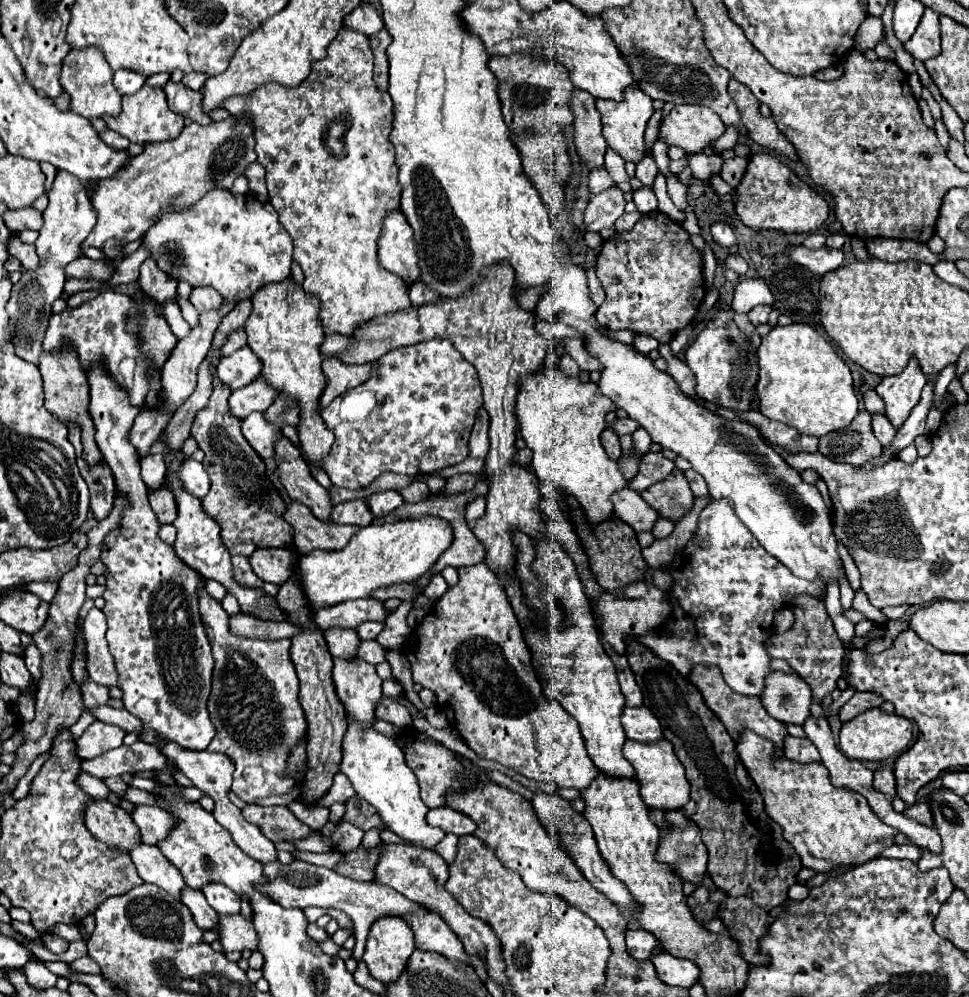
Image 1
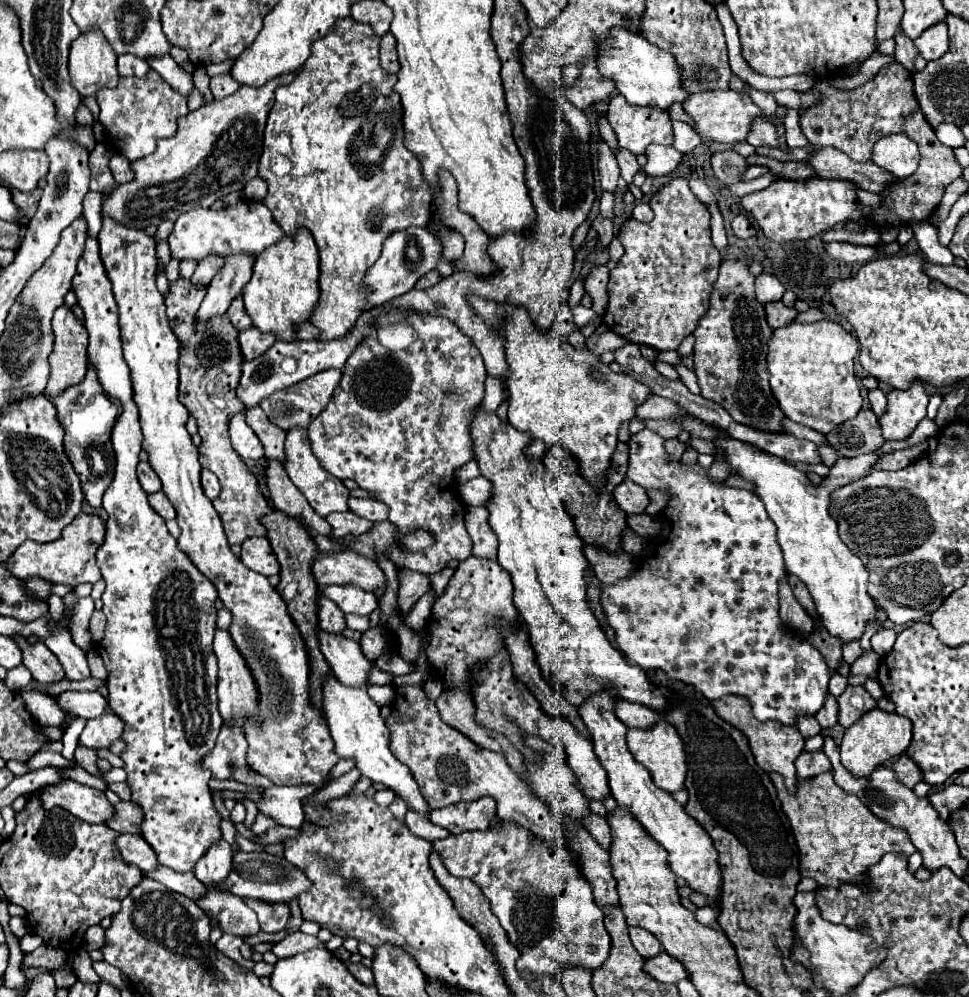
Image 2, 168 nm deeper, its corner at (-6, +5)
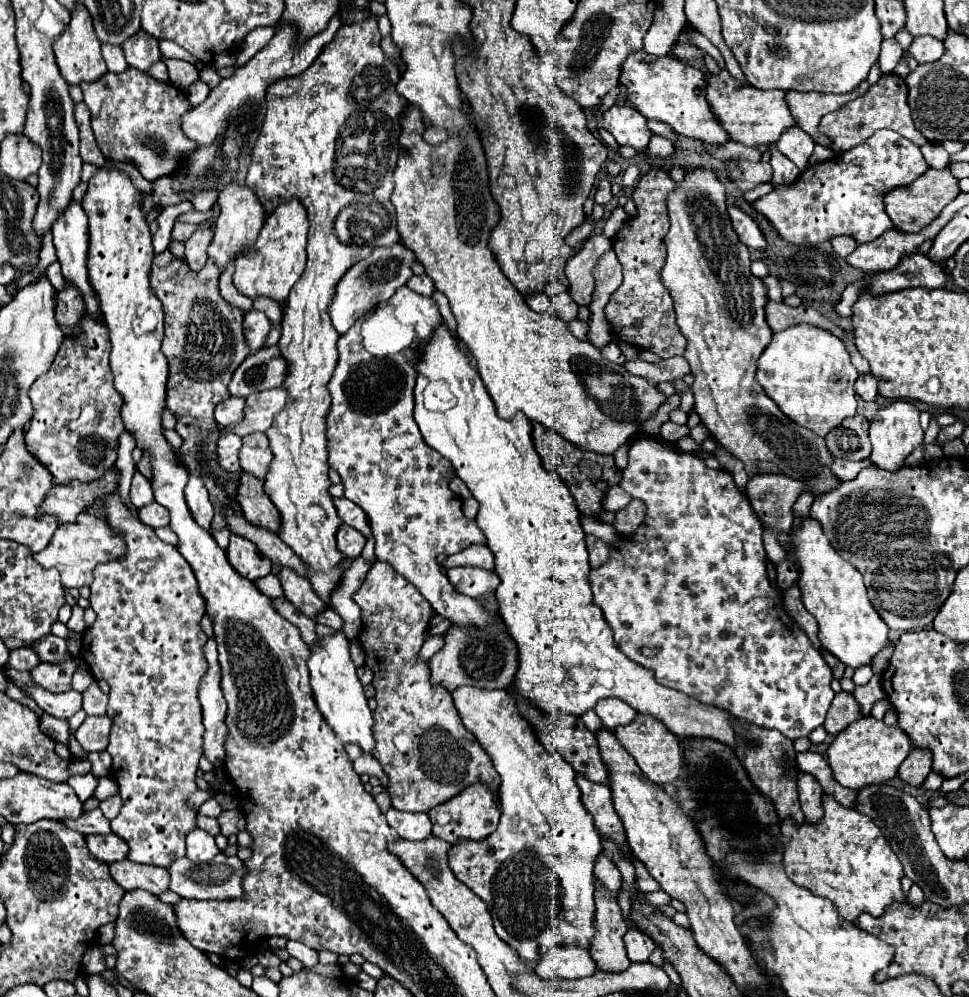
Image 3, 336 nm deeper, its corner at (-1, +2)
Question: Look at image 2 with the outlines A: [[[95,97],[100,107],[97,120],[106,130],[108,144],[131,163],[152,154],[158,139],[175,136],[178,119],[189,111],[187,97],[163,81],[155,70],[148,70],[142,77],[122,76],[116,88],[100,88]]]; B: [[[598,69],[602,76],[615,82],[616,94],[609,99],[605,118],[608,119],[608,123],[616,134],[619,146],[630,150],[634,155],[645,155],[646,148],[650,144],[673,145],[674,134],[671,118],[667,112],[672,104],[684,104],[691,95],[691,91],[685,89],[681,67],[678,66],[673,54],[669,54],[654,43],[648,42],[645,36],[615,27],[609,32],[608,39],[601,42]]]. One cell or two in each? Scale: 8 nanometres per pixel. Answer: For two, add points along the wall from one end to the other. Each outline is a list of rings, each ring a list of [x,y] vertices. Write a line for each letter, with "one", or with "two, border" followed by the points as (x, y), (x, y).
A: one
B: two, border (616, 93), (618, 92), (629, 103), (653, 106), (666, 113)

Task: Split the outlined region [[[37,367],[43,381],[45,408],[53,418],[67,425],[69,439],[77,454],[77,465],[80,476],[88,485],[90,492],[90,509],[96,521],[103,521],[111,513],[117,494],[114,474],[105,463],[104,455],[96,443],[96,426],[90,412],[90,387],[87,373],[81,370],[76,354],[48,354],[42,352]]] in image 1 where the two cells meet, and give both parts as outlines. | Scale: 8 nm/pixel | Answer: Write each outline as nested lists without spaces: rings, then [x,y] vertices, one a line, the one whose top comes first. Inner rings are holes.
[[[42,352],[37,367],[43,381],[43,393],[45,396],[45,408],[53,418],[63,425],[73,424],[81,431],[81,443],[83,446],[82,457],[90,466],[105,462],[104,455],[96,443],[96,426],[90,412],[90,387],[87,373],[81,370],[76,354],[59,353],[48,354]]]
[[[69,424],[67,427],[69,439],[71,439],[76,450],[80,476],[86,481],[89,488],[91,512],[94,514],[96,521],[103,521],[111,513],[115,497],[118,495],[114,474],[105,462],[93,466],[86,464],[82,457],[83,446],[80,429],[73,424]]]

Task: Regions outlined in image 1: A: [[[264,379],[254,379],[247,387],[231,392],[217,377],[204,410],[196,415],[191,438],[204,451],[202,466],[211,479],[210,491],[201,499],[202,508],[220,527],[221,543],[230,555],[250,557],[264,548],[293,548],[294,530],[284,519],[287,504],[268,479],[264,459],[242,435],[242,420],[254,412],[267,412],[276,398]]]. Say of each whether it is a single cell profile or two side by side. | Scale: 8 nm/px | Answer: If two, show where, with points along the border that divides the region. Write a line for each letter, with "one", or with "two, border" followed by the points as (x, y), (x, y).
A: two, border (231, 392), (227, 398), (227, 407), (241, 420)

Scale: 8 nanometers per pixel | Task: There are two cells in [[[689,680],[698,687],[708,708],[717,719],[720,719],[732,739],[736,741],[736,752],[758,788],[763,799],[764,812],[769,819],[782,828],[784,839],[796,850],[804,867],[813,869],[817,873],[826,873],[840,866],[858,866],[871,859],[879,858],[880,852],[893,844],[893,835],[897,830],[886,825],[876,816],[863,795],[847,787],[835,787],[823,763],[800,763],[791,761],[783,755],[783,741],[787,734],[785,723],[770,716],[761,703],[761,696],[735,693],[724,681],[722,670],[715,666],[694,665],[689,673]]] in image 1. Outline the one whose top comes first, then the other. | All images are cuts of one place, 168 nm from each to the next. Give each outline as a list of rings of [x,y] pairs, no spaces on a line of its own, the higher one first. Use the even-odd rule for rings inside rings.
[[[696,664],[689,673],[689,680],[698,687],[702,698],[708,708],[716,715],[717,719],[726,727],[732,739],[738,740],[742,730],[748,729],[759,737],[765,737],[773,745],[776,745],[777,754],[783,754],[783,741],[786,738],[787,729],[785,723],[773,719],[761,703],[761,696],[748,696],[735,693],[724,681],[722,670],[715,666]]]
[[[748,729],[742,730],[735,742],[735,748],[763,799],[764,812],[782,828],[784,839],[796,850],[804,867],[813,869],[817,873],[826,873],[840,866],[858,866],[879,858],[880,852],[893,844],[893,835],[897,830],[876,816],[863,795],[847,787],[835,787],[823,763],[791,761],[783,754],[778,755],[776,745],[768,739],[759,737]]]

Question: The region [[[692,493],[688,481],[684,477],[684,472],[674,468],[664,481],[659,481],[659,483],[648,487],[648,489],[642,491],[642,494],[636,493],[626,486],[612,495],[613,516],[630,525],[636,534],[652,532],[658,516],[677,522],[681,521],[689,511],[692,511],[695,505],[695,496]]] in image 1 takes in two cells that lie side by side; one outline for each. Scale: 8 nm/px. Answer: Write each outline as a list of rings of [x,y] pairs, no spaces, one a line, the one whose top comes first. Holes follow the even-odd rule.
[[[674,468],[664,481],[642,491],[641,497],[659,516],[677,522],[694,508],[695,496],[692,493],[684,472]]]
[[[628,486],[612,495],[613,516],[630,525],[636,534],[652,532],[659,513],[650,507],[641,493],[636,493]]]

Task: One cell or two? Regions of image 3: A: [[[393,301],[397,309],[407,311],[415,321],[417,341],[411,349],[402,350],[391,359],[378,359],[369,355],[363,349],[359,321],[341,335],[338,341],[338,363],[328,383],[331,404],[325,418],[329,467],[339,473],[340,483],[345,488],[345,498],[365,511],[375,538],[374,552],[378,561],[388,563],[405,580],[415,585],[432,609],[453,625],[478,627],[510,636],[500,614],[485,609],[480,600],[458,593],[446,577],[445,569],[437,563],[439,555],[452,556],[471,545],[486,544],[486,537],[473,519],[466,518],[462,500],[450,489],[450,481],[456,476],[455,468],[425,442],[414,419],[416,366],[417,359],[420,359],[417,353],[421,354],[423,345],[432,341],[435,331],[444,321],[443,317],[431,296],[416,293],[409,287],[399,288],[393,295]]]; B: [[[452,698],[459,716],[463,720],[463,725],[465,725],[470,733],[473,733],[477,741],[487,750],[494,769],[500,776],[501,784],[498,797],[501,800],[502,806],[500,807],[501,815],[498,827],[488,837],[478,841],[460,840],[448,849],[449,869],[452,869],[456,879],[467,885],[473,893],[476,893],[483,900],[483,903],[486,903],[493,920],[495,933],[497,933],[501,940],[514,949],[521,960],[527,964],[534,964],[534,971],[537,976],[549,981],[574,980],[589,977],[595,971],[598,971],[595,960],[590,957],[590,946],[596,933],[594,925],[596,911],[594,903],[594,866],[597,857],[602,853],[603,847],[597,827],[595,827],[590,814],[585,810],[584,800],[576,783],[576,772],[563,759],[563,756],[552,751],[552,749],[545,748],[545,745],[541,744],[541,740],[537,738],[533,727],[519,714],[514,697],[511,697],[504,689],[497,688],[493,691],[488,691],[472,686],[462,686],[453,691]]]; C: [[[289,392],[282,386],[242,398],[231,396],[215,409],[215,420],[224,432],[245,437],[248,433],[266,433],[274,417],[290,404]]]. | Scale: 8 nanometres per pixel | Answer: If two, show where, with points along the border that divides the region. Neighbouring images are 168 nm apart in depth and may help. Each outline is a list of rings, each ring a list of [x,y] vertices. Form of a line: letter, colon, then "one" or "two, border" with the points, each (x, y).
A: one
B: two, border (589, 952), (581, 946), (574, 944), (562, 945), (553, 947), (540, 961), (534, 964)
C: two, border (245, 398), (244, 413), (241, 419), (236, 423), (225, 425), (221, 429)

